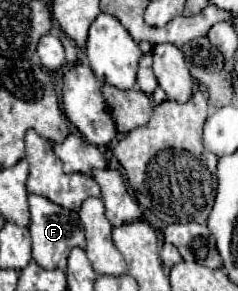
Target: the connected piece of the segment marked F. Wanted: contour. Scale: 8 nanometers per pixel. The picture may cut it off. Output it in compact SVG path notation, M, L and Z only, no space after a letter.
M29 195L29 209L31 209L31 237L33 237L33 261L43 269L61 269L67 267L67 255L71 247L85 247L83 227L79 227L79 215L71 209L63 209L49 199L39 195Z

